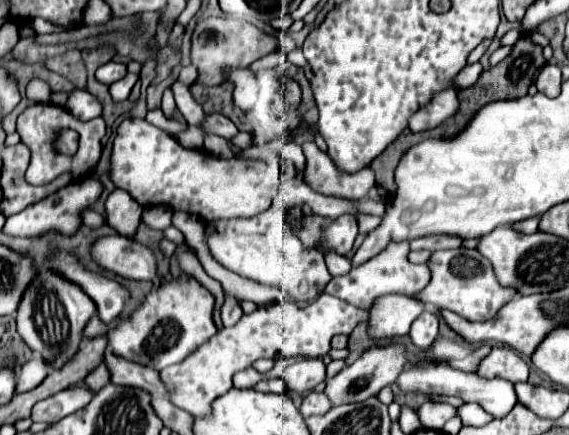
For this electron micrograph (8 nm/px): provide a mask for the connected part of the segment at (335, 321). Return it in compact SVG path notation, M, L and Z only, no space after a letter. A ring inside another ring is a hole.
M320 294L314 302L310 302L304 308L298 308L294 302L274 302L268 306L260 306L256 312L252 314L244 314L234 326L230 328L222 328L220 332L216 332L198 352L194 352L192 356L188 356L188 360L174 364L170 368L164 368L160 372L160 380L166 384L168 388L168 398L172 404L176 404L178 408L190 412L192 416L204 416L208 414L208 406L214 398L218 398L220 394L226 394L232 388L232 376L248 366L252 366L254 360L258 358L290 358L290 356L326 356L330 350L330 340L336 334L350 334L358 322L366 322L368 314L366 310L356 310L356 306L348 306L348 302L340 300L340 298L332 298L330 294Z

